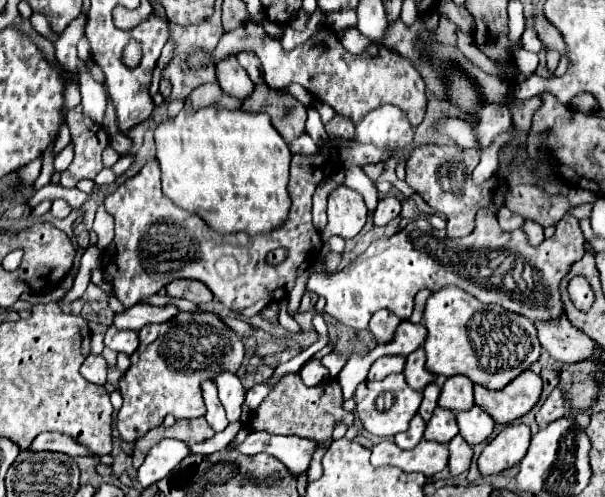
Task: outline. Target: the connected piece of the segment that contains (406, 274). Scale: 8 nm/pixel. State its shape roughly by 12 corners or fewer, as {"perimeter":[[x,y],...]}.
{"perimeter":[[480,209],[450,239],[424,219],[306,291],[356,331],[456,285],[532,323],[564,313],[578,219],[532,247]]}

